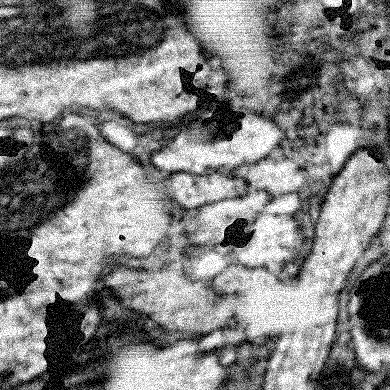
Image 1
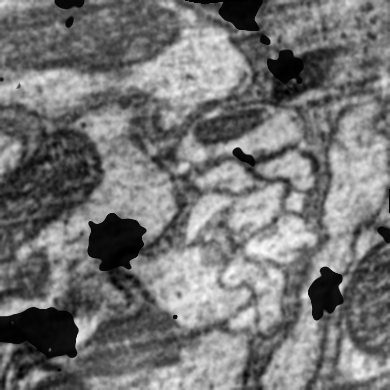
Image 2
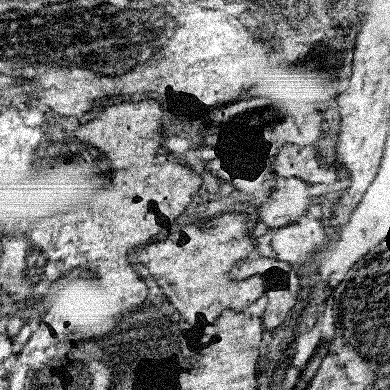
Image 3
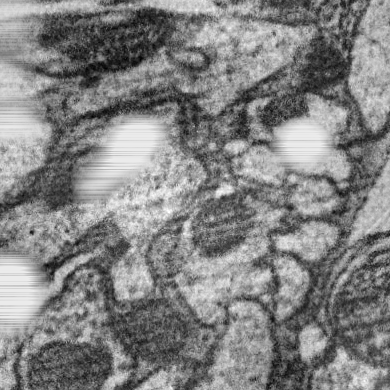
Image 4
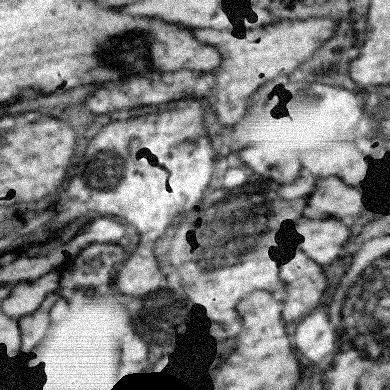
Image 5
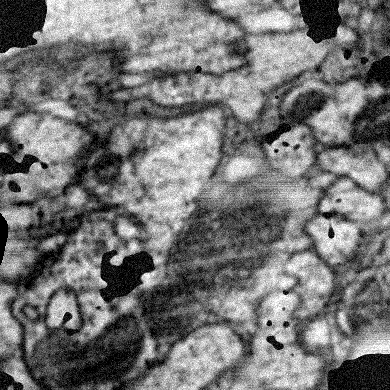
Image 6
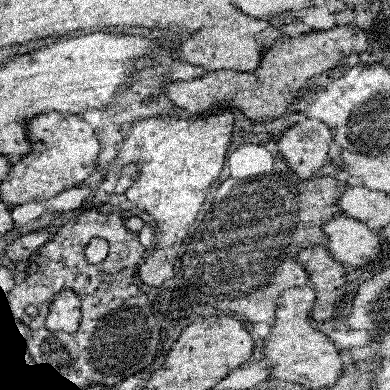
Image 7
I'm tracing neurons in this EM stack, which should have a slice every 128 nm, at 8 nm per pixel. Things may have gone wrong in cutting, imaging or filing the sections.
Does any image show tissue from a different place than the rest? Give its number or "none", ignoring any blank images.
none

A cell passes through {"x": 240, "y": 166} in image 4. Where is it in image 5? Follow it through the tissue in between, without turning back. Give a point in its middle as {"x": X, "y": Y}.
{"x": 275, "y": 159}

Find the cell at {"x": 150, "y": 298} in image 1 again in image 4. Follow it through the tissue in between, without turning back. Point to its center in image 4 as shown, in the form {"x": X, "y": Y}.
{"x": 208, "y": 278}

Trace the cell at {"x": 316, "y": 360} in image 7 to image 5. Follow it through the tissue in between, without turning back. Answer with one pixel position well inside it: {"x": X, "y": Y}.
{"x": 263, "y": 366}

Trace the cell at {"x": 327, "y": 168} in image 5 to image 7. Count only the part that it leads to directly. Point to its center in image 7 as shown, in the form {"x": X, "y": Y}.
{"x": 384, "y": 173}

